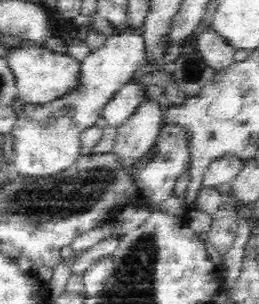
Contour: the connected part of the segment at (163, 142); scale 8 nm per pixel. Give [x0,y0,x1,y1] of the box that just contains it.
[141,126,193,210]

